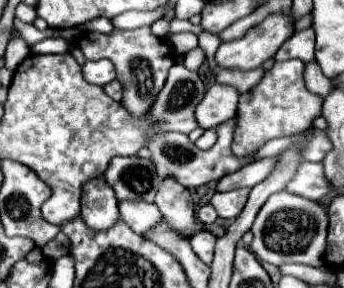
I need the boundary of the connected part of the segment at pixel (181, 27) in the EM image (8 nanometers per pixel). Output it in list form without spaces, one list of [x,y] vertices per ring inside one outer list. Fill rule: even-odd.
[[[172,19],[172,21],[170,21],[170,33],[180,33],[180,31],[192,31],[192,33],[200,33],[200,31],[202,31],[202,27],[200,27],[200,25],[192,25],[190,21]]]

